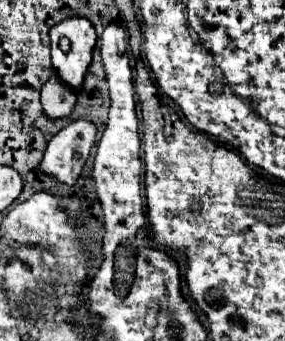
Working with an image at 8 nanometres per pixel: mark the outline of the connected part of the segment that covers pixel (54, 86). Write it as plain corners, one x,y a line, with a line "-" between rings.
52,77
42,87
42,109
48,119
62,119
72,113
76,105
76,93
58,81
58,77

